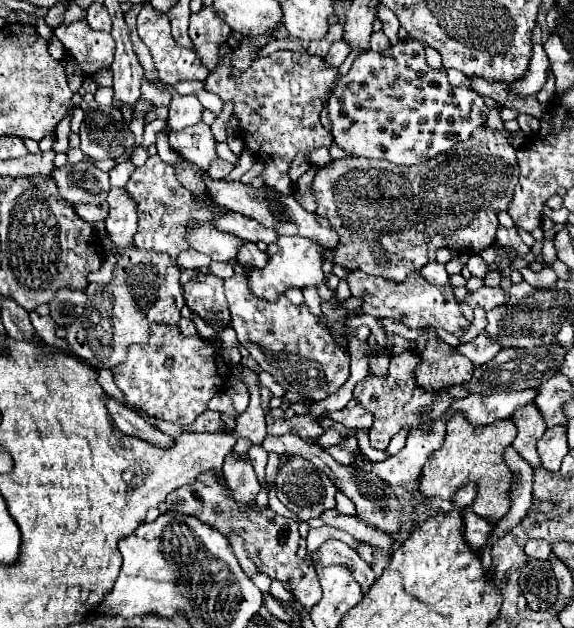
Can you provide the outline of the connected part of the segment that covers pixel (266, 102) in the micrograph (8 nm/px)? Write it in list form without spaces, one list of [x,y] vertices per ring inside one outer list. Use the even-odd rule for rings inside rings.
[[[224,45],[218,67],[206,77],[204,89],[210,93],[216,93],[222,101],[234,103],[234,115],[238,117],[238,127],[240,127],[238,135],[244,141],[244,149],[264,163],[264,171],[262,171],[264,187],[280,195],[292,195],[292,181],[288,177],[288,169],[294,155],[304,151],[304,147],[312,151],[318,147],[332,145],[332,135],[320,123],[320,111],[324,107],[324,97],[332,87],[338,71],[328,69],[322,57],[312,57],[306,51],[276,51],[264,59],[256,59],[256,63],[252,63],[248,71],[236,71],[230,65],[230,53],[232,49]]]

